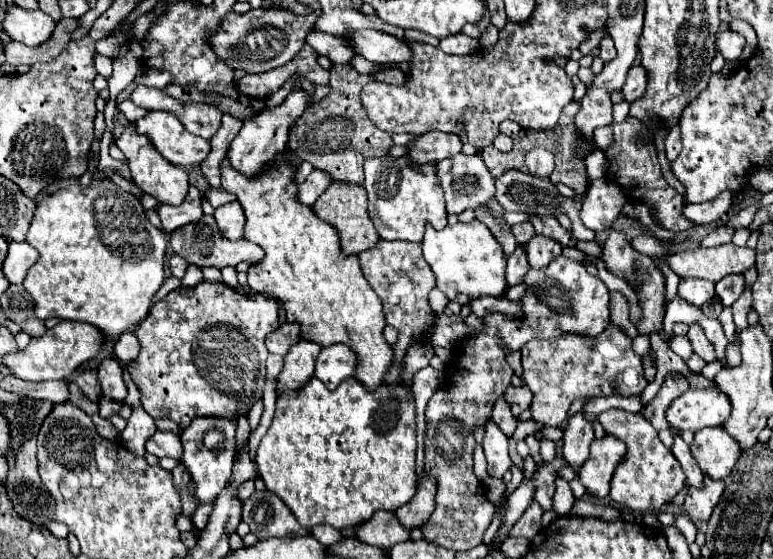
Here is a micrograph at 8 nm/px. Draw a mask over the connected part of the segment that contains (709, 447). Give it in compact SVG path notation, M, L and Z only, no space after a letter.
M724 427L696 431L690 451L700 471L714 481L728 477L742 453L740 447L736 447L736 441L724 431Z

